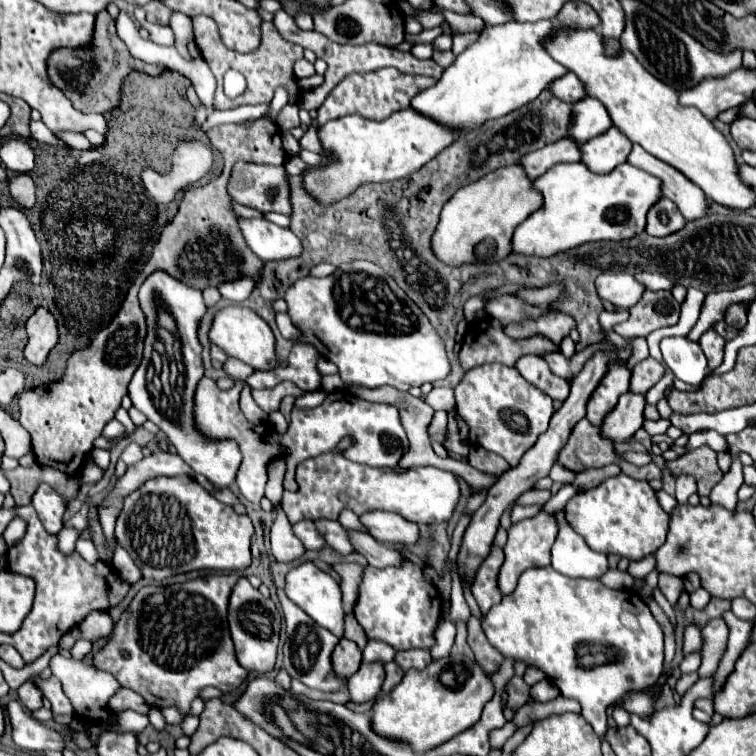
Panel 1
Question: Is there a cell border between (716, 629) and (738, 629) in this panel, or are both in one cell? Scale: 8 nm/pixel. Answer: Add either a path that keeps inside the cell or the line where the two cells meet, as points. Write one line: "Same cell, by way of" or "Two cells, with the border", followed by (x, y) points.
Two cells, with the border (713, 677), (723, 657), (723, 650), (727, 645), (729, 635), (727, 624), (725, 624), (721, 617)

